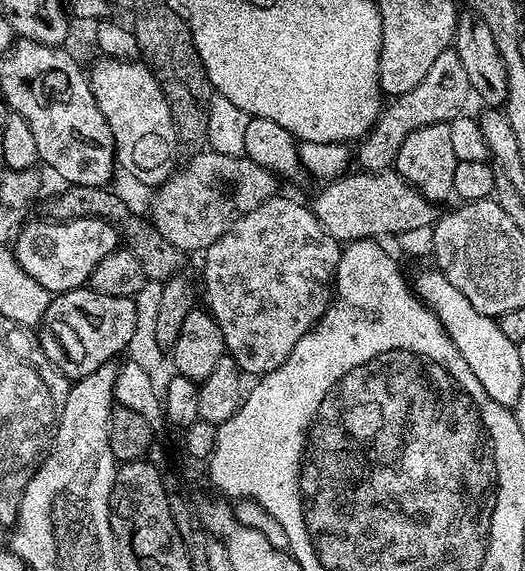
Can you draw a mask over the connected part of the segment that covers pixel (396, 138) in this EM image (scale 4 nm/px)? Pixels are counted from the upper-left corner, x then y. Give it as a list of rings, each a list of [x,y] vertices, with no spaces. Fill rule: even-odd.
[[[448,49],[433,61],[433,66],[425,77],[409,93],[396,95],[384,106],[379,113],[379,119],[366,135],[363,136],[357,147],[357,163],[364,172],[374,173],[388,170],[394,164],[397,157],[397,149],[401,149],[401,141],[409,137],[422,127],[428,127],[434,123],[450,123],[458,115],[464,114],[467,103],[467,95],[472,94],[471,82],[465,73],[465,65],[461,65],[461,57],[453,49]]]

